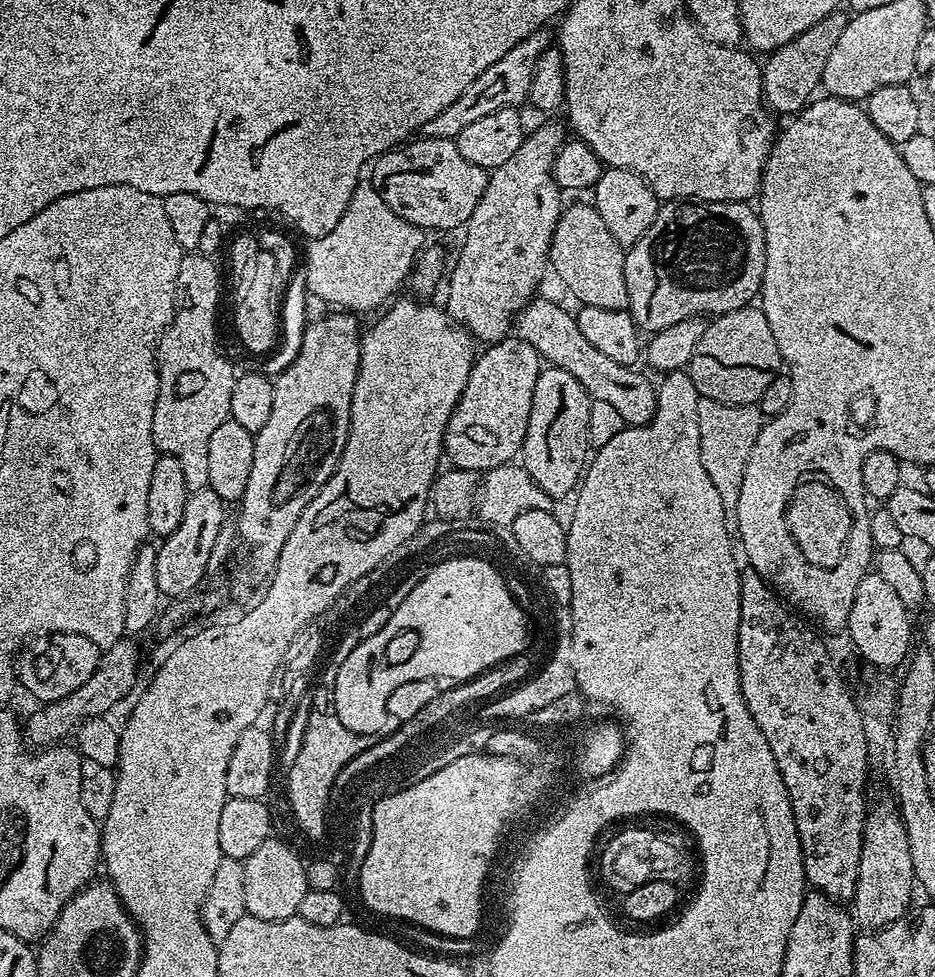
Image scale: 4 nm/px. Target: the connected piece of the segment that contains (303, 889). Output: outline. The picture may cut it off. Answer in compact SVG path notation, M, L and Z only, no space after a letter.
M269 838L243 860L246 878L246 913L263 920L288 920L299 913L302 898L307 894L308 873L305 861L288 844Z

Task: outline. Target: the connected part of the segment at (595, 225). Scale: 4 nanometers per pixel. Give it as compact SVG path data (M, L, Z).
M591 203L572 204L563 209L560 221L552 235L548 251L551 271L572 291L572 296L581 305L602 306L606 310L627 309L626 280L623 278L625 249L616 243L614 234L606 230L602 214Z

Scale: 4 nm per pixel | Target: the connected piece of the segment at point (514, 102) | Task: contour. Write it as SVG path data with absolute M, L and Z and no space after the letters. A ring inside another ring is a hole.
M545 26L534 34L522 38L522 42L518 42L518 46L506 50L506 54L502 54L502 58L498 58L498 62L494 62L494 66L486 66L486 70L482 70L482 74L478 74L478 78L474 78L474 82L470 82L470 86L466 86L466 90L462 90L462 94L458 98L454 98L454 102L450 102L450 106L446 106L446 110L442 110L442 114L438 114L435 118L430 118L430 122L426 122L426 126L422 130L423 135L443 140L455 140L458 134L462 134L462 130L466 130L466 126L478 122L478 118L486 118L486 114L494 114L494 110L519 109L520 103L523 105L530 94L530 81L534 78L534 66L538 62L538 58L548 48L553 47L554 32L553 29L552 32L550 29L551 27ZM438 122L442 122L442 126L444 126L444 128L440 128L442 132L436 128Z

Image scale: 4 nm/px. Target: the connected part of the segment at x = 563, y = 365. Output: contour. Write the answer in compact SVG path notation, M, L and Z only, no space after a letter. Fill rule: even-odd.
M533 298L516 317L515 335L530 342L530 346L534 346L534 350L540 355L541 361L547 362L551 367L566 370L566 374L574 374L574 378L582 382L593 401L601 400L614 406L624 419L625 425L649 424L656 413L657 385L651 384L642 373L635 372L635 367L614 362L614 358L601 354L592 343L586 342L571 311L568 313L562 305L555 304L552 300L540 299Z

